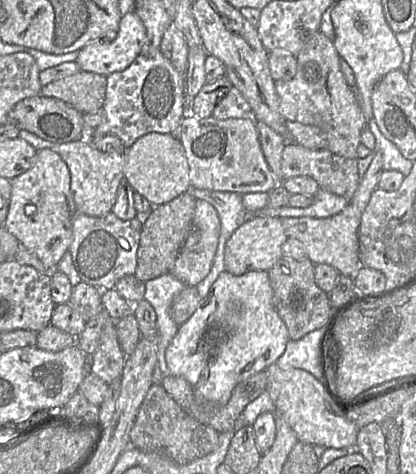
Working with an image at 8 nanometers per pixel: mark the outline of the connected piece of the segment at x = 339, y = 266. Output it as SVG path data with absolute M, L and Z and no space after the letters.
M350 203L338 214L327 218L293 217L280 219L286 236L303 243L307 257L313 264L328 264L334 267L339 274L352 278L362 267L359 259L358 238L361 216Z

